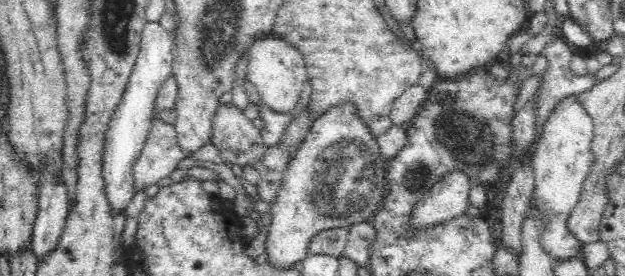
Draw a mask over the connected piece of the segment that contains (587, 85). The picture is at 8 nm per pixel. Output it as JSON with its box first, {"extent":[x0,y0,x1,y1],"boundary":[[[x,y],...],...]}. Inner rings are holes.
{"extent":[531,30,598,140],"boundary":[[[555,30],[552,33],[552,38],[541,51],[541,56],[545,57],[547,60],[547,69],[545,73],[539,74],[539,83],[537,83],[537,89],[531,97],[531,104],[533,104],[533,114],[535,114],[535,130],[534,130],[534,140],[539,140],[542,136],[542,130],[544,129],[545,121],[549,117],[549,113],[553,111],[555,105],[567,97],[567,95],[577,95],[580,93],[585,93],[589,91],[598,81],[593,78],[592,74],[587,74],[584,76],[575,75],[570,68],[570,63],[572,57],[574,56],[574,47],[570,47],[559,32]]]}

